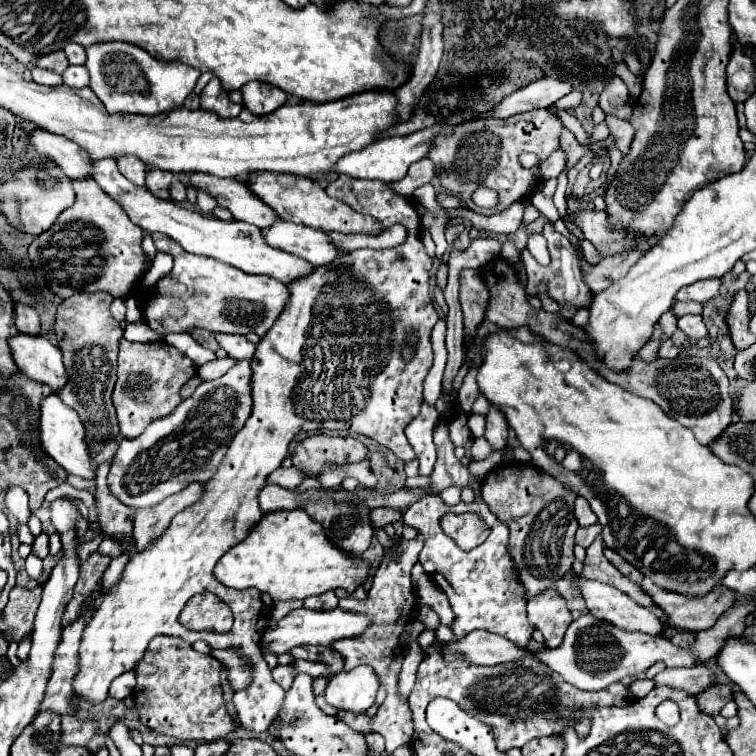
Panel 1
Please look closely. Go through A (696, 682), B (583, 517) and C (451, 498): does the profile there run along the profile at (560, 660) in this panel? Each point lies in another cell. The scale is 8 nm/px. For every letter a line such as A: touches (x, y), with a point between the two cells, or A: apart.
A: touches (683, 667)
B: apart
C: apart

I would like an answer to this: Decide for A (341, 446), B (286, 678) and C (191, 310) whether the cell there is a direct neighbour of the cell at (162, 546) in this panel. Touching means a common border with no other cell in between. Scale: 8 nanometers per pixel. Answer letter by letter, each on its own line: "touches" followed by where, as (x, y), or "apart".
A: touches (339, 432)
B: touches (276, 681)
C: touches (279, 314)

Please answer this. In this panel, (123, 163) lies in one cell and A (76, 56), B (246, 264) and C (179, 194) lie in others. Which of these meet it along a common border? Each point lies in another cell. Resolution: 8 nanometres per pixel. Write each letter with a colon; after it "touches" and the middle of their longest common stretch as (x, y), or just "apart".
A: apart
B: touches (125, 176)
C: apart

